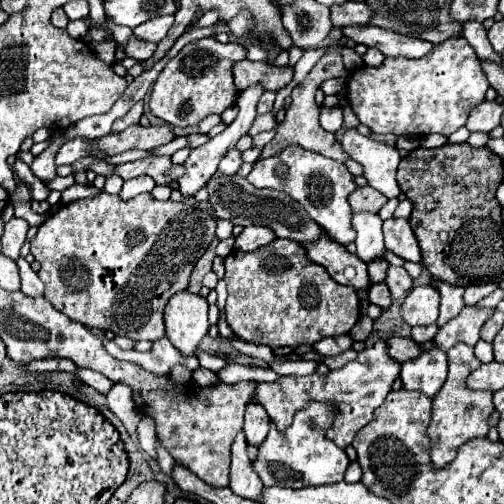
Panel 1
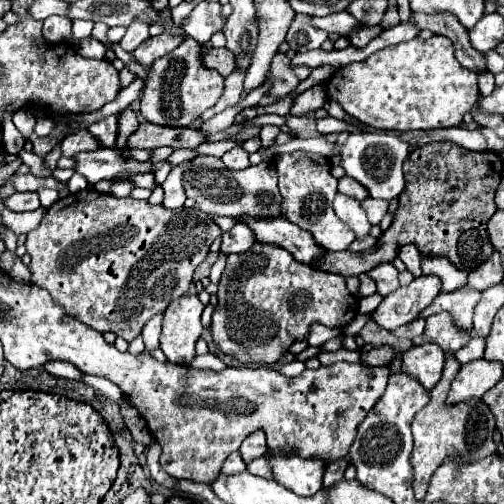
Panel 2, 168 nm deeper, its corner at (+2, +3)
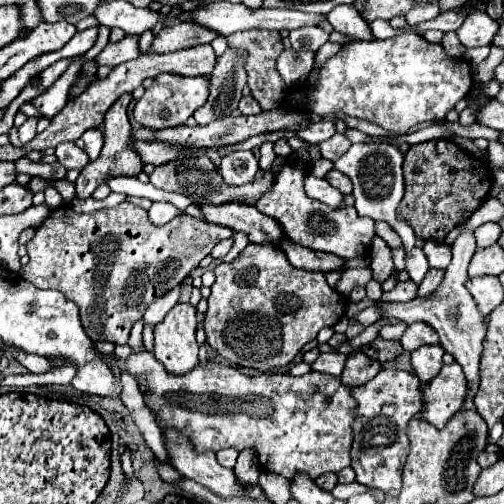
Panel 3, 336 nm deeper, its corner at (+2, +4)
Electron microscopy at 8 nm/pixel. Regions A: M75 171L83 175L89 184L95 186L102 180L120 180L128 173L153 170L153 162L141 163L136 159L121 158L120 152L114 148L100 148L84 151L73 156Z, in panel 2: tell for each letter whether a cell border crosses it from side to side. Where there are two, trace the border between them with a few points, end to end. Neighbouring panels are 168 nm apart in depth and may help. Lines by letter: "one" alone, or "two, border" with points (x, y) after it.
A: one

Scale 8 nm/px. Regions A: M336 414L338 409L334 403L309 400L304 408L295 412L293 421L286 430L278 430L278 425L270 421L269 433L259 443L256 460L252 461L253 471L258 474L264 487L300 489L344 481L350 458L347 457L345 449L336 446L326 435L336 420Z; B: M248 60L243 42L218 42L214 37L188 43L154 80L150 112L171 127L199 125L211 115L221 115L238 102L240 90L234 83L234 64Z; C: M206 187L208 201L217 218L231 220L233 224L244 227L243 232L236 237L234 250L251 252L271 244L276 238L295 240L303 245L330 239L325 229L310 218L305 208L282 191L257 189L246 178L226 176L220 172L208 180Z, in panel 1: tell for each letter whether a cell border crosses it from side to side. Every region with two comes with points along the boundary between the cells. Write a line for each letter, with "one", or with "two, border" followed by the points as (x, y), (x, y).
A: one
B: one
C: two, border (244, 227), (252, 224), (267, 226), (276, 237)

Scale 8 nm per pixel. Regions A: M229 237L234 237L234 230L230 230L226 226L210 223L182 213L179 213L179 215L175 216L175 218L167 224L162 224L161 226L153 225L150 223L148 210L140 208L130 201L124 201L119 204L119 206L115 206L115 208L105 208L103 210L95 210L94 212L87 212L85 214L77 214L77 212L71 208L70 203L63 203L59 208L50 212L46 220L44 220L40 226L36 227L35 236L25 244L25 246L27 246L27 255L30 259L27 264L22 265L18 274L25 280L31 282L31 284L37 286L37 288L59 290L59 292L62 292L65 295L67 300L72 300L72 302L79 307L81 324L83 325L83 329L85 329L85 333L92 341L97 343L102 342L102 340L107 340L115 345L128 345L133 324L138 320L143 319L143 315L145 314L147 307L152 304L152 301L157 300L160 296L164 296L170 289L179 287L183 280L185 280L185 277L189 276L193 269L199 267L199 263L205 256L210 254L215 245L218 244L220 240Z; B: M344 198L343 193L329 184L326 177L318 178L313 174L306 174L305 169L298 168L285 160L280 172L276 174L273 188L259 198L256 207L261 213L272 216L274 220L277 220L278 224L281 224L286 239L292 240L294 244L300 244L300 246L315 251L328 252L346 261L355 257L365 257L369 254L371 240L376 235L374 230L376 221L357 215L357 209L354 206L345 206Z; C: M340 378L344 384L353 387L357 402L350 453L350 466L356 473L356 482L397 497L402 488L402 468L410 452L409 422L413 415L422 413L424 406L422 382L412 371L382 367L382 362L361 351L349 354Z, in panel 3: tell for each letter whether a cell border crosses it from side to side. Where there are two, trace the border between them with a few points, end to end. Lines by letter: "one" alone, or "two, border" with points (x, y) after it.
A: one
B: two, border (305, 173), (303, 189), (310, 198), (318, 199), (330, 207), (344, 207)
C: two, border (382, 367), (366, 382), (353, 387)

